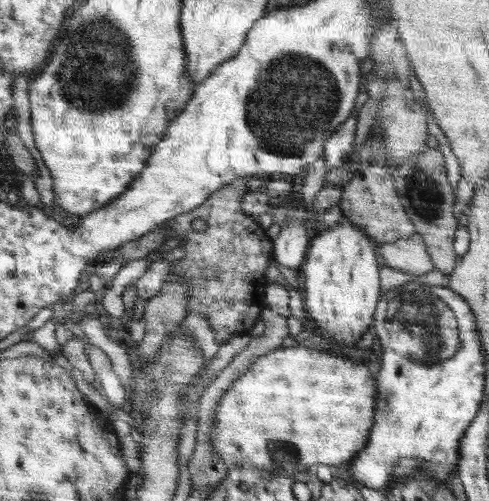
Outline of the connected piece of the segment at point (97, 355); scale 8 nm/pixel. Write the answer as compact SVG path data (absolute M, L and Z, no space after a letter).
M88 342L84 346L84 352L86 352L86 356L88 356L88 360L90 360L90 364L96 372L96 378L100 380L100 384L102 384L102 388L104 388L104 392L110 398L110 404L114 408L122 406L126 402L126 398L132 398L130 392L124 388L122 378L114 370L114 364L112 364L110 356L102 348L96 348L94 344Z

